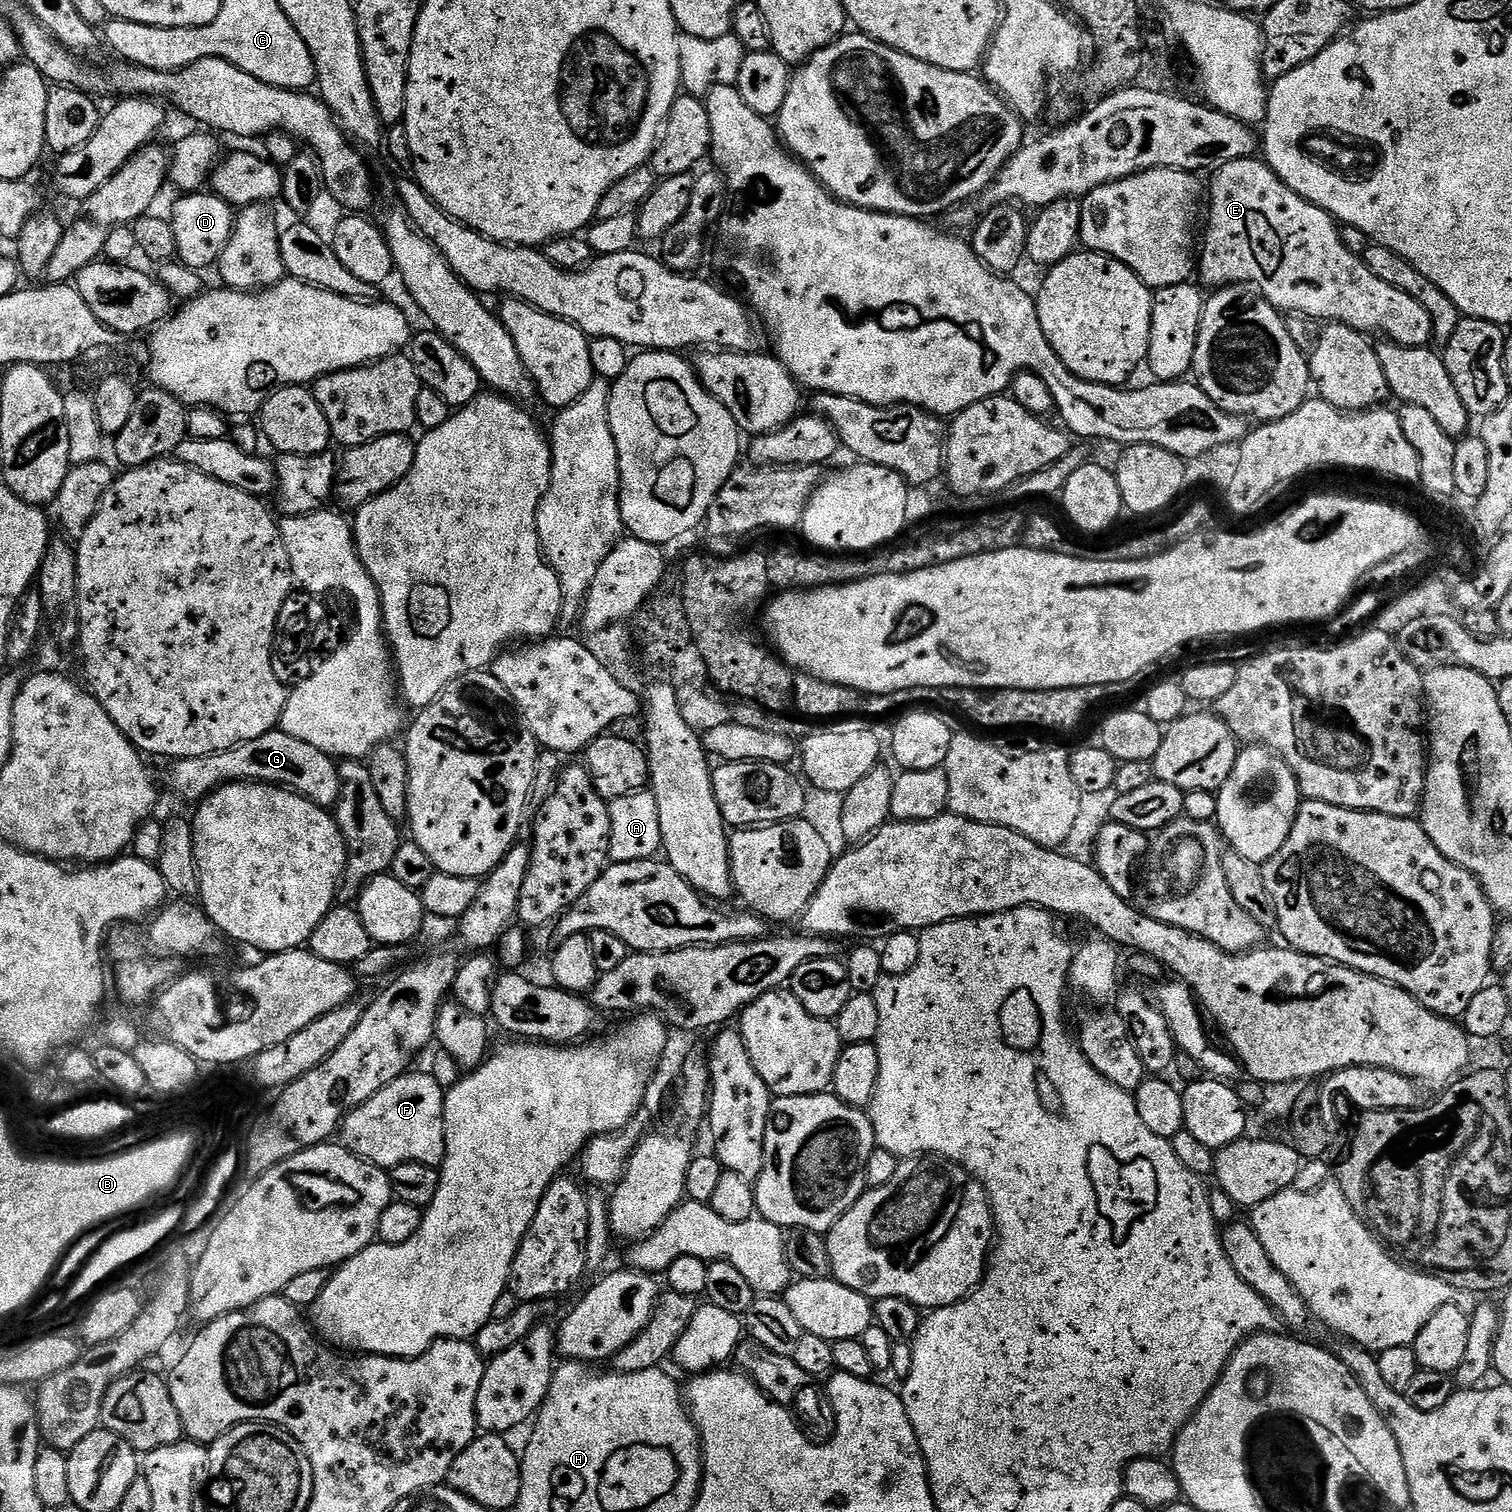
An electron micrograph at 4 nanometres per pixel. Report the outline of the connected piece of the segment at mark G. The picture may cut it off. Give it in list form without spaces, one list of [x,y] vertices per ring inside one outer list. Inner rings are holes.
[[[279,730],[262,734],[262,738],[254,738],[225,752],[178,760],[171,766],[173,768],[168,772],[168,780],[173,790],[182,799],[193,802],[204,800],[211,792],[217,792],[223,784],[241,782],[291,788],[325,810],[335,809],[340,797],[340,770],[337,761],[322,750],[301,742],[299,738],[290,738],[290,734]]]

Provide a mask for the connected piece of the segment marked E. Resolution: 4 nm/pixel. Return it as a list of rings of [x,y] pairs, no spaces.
[[[1260,158],[1226,162],[1211,176],[1212,181],[1206,184],[1208,225],[1198,248],[1198,276],[1200,272],[1213,289],[1247,284],[1284,314],[1297,312],[1319,322],[1345,324],[1365,334],[1381,332],[1384,335],[1381,337],[1407,348],[1426,348],[1433,343],[1432,319],[1420,303],[1371,272],[1359,255],[1343,245],[1340,228],[1332,215],[1294,194],[1267,162]]]

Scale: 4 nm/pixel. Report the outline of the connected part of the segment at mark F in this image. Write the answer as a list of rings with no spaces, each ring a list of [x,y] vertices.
[[[427,1071],[405,1072],[345,1115],[342,1121],[344,1147],[385,1170],[406,1162],[422,1162],[439,1169],[444,1163],[445,1091]]]

